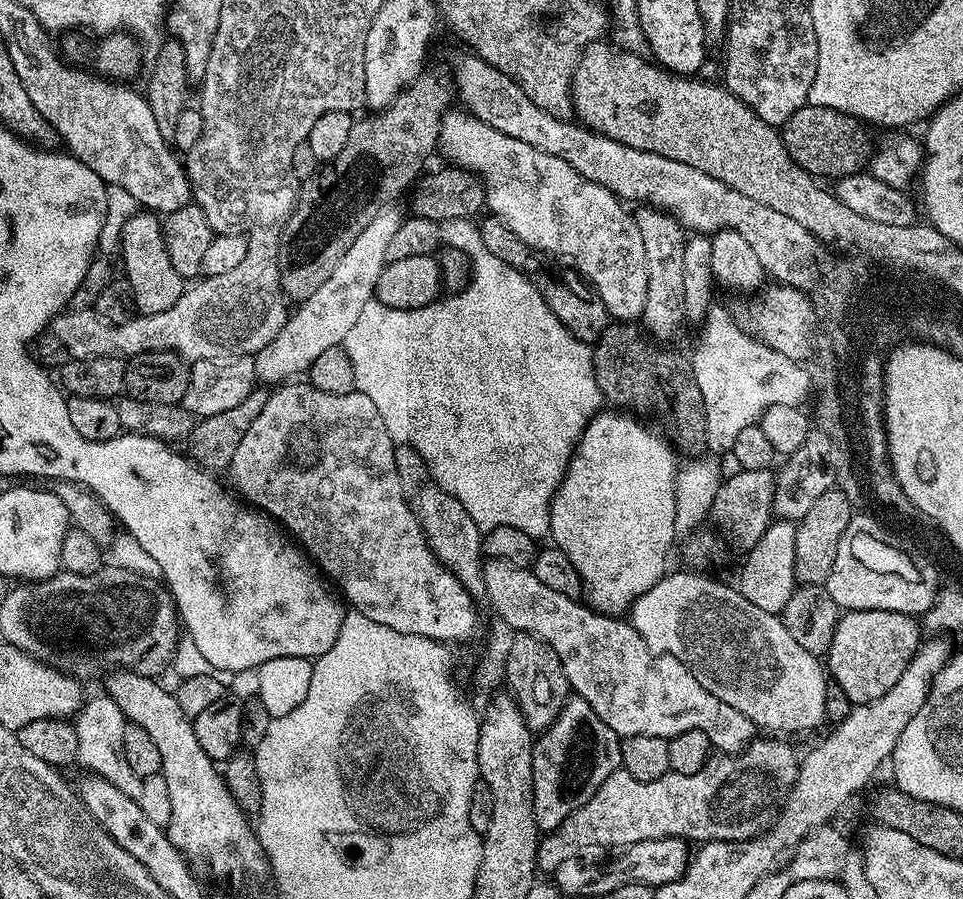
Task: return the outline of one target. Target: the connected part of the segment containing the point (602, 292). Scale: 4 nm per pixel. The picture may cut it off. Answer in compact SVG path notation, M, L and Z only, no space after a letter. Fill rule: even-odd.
M464 110L444 113L438 148L452 159L449 161L455 167L465 168L480 177L484 184L484 203L491 215L514 230L522 242L545 257L561 260L565 269L583 277L600 297L613 321L636 322L643 317L646 306L646 246L642 246L642 234L638 234L635 215L623 208L625 205L619 196L596 181L587 181L562 158L552 157L526 142L518 142L518 138L510 138L494 130Z

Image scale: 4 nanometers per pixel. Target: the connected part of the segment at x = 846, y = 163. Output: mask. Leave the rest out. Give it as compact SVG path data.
M805 104L779 129L790 158L811 176L839 178L861 171L870 156L868 132L861 121L822 106Z

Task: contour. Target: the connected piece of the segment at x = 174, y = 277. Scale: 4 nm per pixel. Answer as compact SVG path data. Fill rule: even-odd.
M138 210L122 226L119 255L124 255L123 279L128 282L132 292L135 311L141 316L158 314L162 310L170 310L178 298L186 291L185 277L174 270L174 262L170 262L170 254L164 245L164 229L162 220L155 212Z

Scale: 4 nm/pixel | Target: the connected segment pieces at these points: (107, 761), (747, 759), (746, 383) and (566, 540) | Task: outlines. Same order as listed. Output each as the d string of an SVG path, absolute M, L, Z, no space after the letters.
M100 694L93 700L85 699L75 717L76 733L78 734L78 754L75 758L77 765L81 764L93 776L106 778L122 794L136 796L140 789L141 777L130 770L130 762L126 762L126 753L122 750L122 734L126 723L122 710L106 694Z
M757 738L743 752L713 754L694 774L678 774L669 771L654 782L638 782L628 772L618 770L598 786L598 790L570 818L566 818L555 830L541 835L536 851L536 866L541 873L555 873L566 858L584 854L587 848L616 848L623 850L629 844L661 840L667 836L678 836L689 842L709 840L752 840L771 825L774 813L781 807L788 791L796 781L798 752L784 738Z
M709 305L699 328L700 334L690 359L695 382L702 394L704 444L711 453L718 456L722 452L729 453L739 431L759 423L761 415L770 406L799 407L809 392L811 395L811 371L756 339L724 307Z
M601 410L588 421L586 430L580 435L579 444L572 452L566 474L562 478L550 505L550 537L552 536L551 543L563 550L566 558L570 558L570 562L574 562L574 570L578 570L580 579L584 581L583 595L586 597L587 603L606 616L619 617L621 614L627 613L633 602L642 594L646 594L646 590L650 590L650 586L654 586L666 575L666 569L669 567L669 565L667 566L668 551L671 550L672 543L678 539L678 533L674 526L678 463L676 464L676 456L672 453L671 446L654 429L647 428L642 421L632 417L635 415L629 414L627 411L608 411L612 412Z

